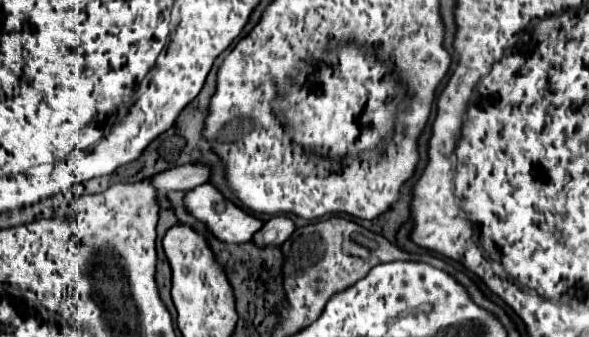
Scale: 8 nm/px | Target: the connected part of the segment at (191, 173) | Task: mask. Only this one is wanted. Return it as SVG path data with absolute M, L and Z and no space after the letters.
M185 164L185 166L177 166L173 170L165 170L161 174L157 174L157 178L151 178L157 192L159 194L167 194L171 190L183 190L189 192L195 186L201 186L209 180L209 166L205 164Z

